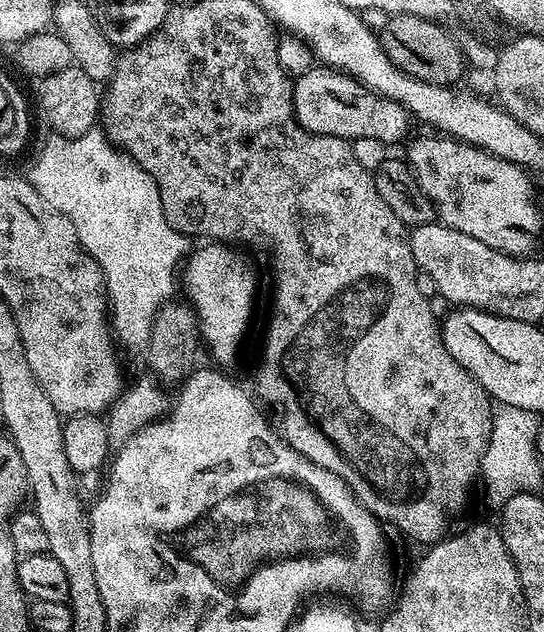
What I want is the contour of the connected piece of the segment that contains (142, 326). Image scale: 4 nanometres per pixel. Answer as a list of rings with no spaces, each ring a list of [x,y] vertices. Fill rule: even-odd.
[[[92,129],[75,139],[54,133],[48,136],[47,144],[40,149],[29,172],[33,189],[41,193],[43,200],[54,211],[60,211],[69,217],[69,221],[73,221],[73,229],[77,229],[83,250],[90,253],[93,261],[97,261],[103,274],[103,284],[107,286],[105,298],[109,304],[109,326],[118,346],[122,350],[124,347],[127,351],[146,352],[155,314],[172,298],[171,290],[175,287],[175,279],[177,283],[177,272],[188,254],[188,236],[169,225],[161,205],[161,193],[153,177],[145,173],[133,156],[116,146],[106,130]]]

